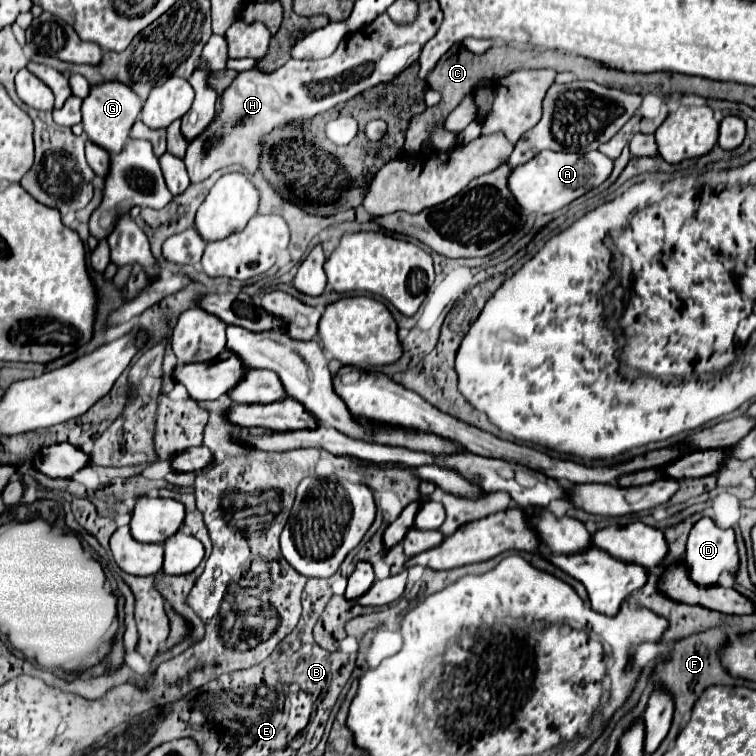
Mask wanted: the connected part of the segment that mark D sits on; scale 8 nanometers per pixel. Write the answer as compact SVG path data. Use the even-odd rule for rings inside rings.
M701 518L699 522L693 524L689 540L687 540L687 552L685 552L685 562L691 568L691 580L699 586L713 586L719 580L719 574L729 570L731 574L737 572L739 566L739 556L737 556L737 546L735 546L735 534L733 530L723 530L715 526L711 518Z

